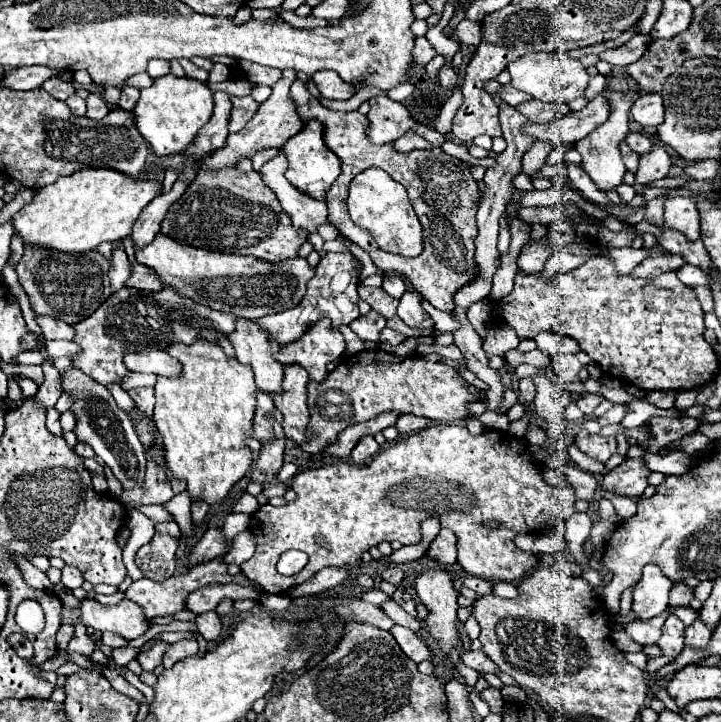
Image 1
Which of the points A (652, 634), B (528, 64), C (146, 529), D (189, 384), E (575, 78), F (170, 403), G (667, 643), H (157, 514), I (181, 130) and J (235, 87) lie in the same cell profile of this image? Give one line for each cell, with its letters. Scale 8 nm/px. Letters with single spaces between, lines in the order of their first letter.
A
B E
C
D F
G
H
I
J

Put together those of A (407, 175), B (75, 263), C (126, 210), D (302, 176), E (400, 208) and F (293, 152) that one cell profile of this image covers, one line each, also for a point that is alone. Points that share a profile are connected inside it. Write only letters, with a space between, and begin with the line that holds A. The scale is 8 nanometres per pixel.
A
B
C
D F
E

